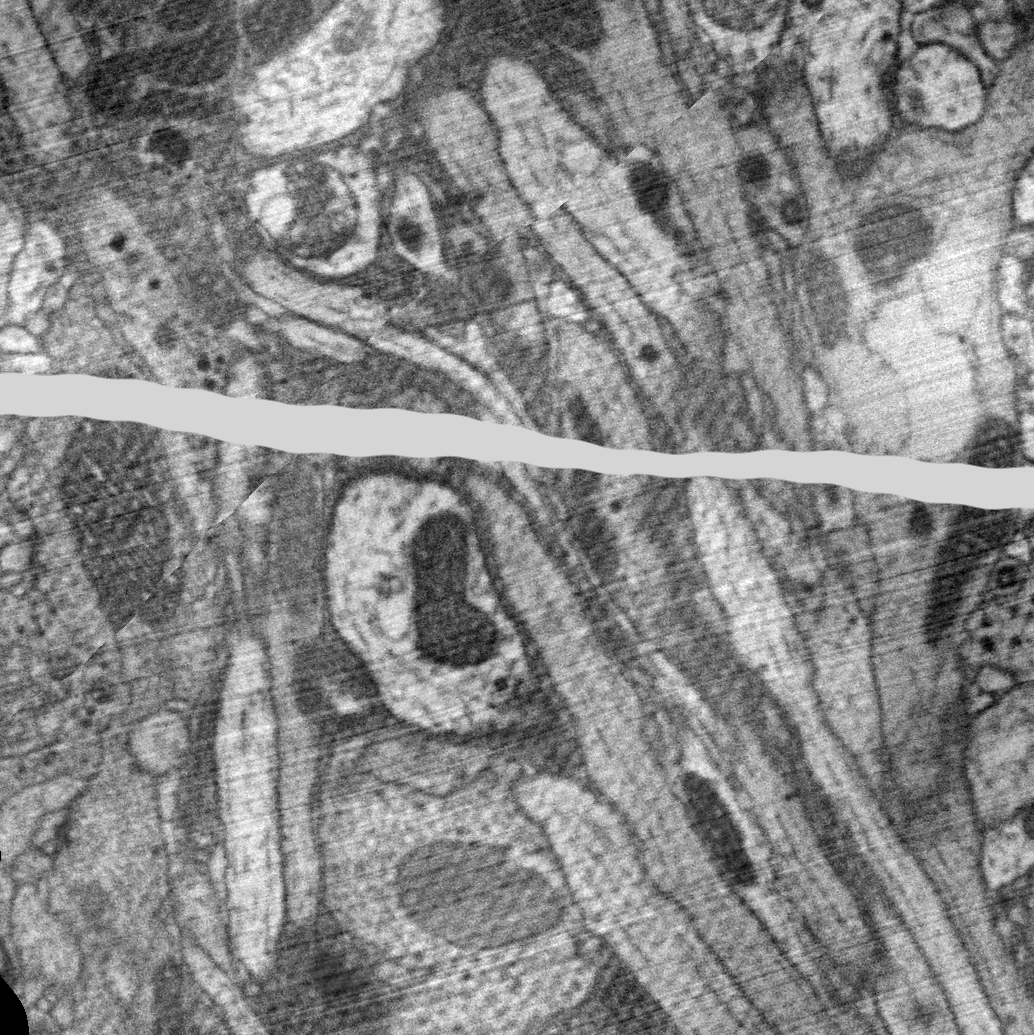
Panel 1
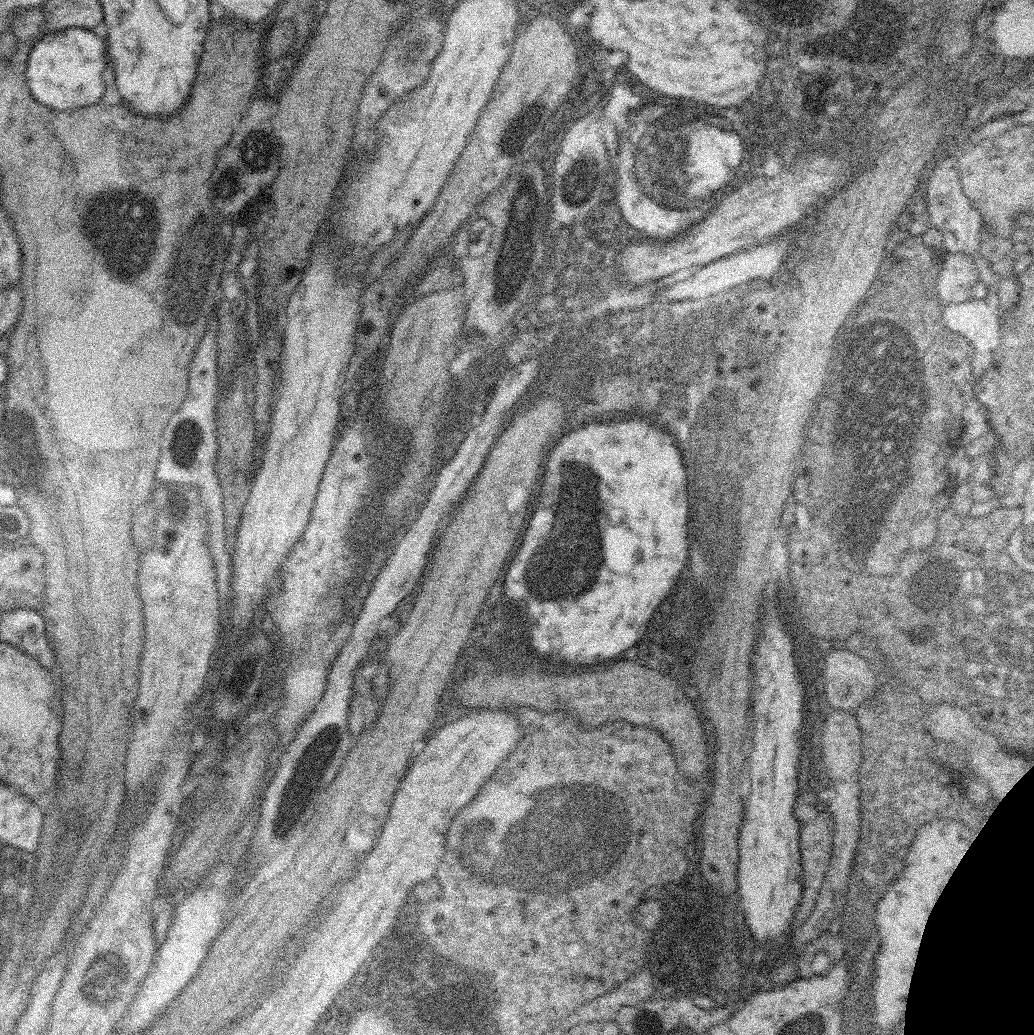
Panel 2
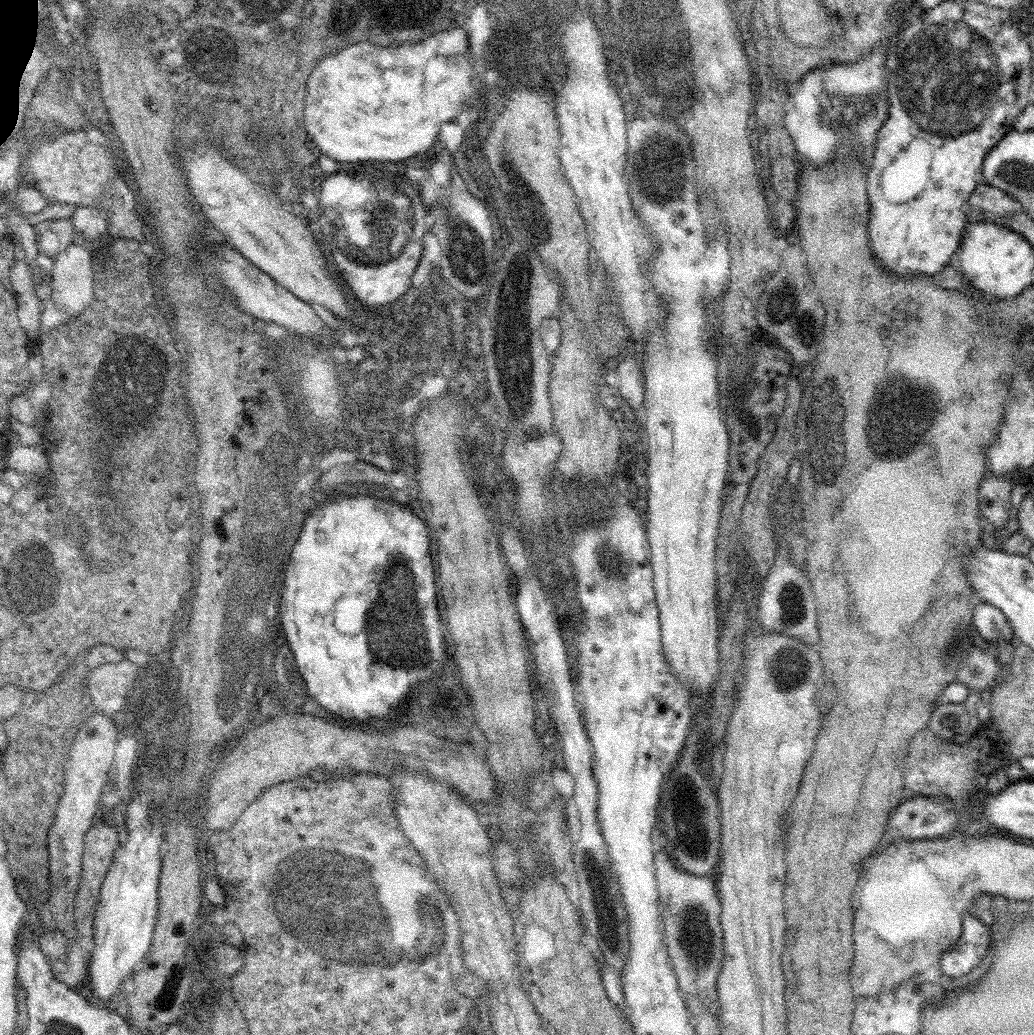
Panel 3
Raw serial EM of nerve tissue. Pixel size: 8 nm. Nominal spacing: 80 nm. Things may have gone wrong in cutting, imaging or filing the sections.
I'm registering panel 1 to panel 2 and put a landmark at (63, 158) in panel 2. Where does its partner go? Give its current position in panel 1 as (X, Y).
(947, 173)

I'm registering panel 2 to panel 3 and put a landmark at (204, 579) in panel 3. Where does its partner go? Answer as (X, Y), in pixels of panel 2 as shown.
(767, 548)

